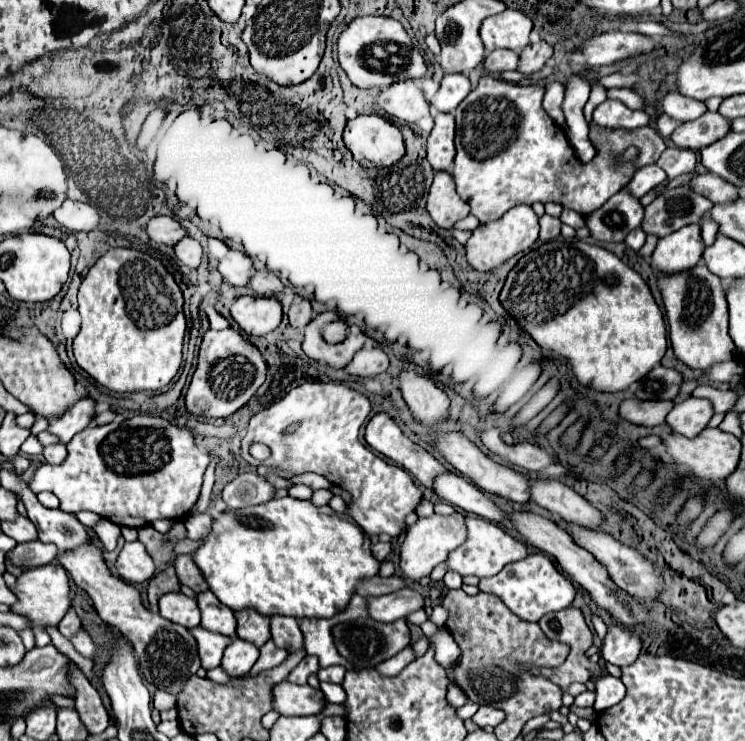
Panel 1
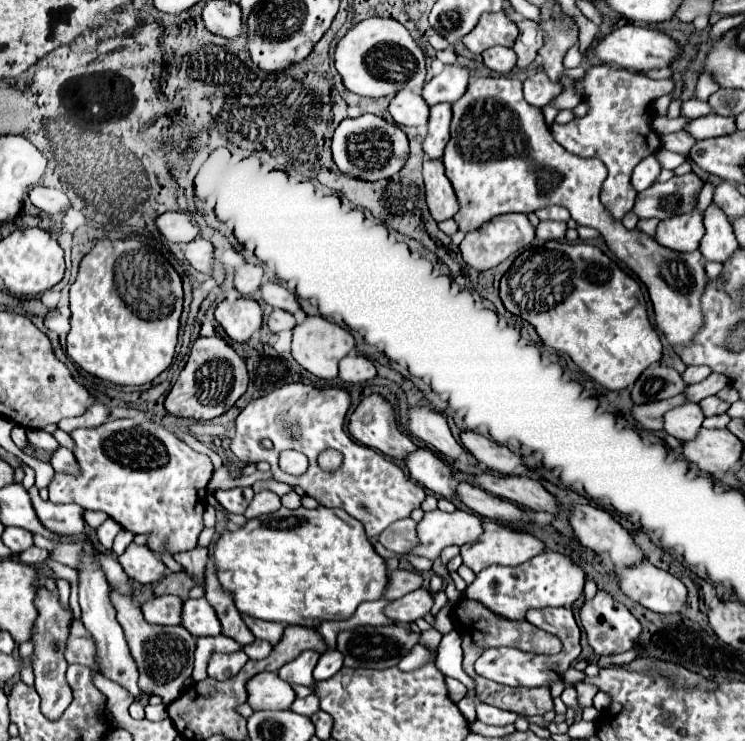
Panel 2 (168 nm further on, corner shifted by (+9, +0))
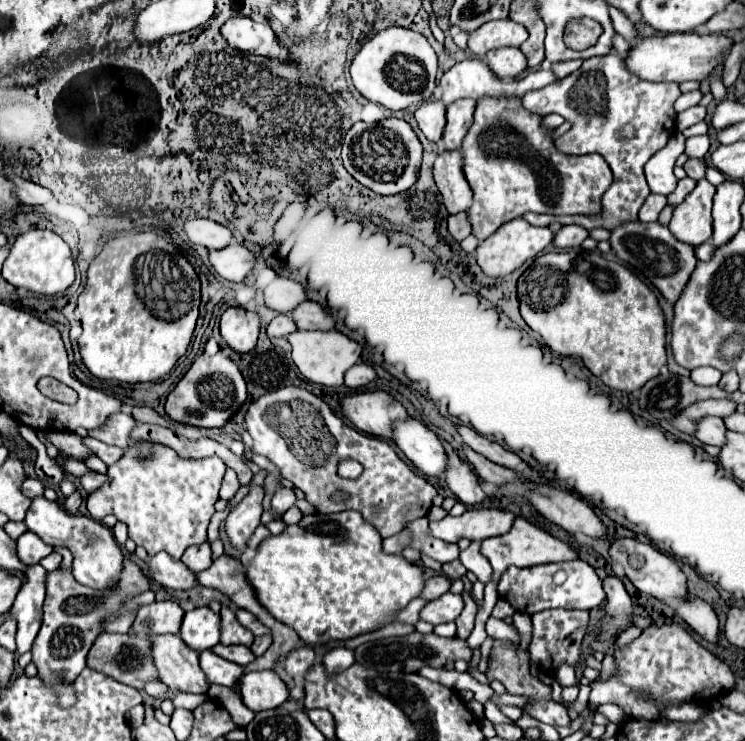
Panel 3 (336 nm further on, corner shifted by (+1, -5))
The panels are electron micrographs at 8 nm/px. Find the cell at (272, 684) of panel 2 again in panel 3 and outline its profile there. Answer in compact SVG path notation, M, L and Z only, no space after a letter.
M262 670L240 678L240 698L252 712L262 712L282 706L290 698L290 692L274 670Z

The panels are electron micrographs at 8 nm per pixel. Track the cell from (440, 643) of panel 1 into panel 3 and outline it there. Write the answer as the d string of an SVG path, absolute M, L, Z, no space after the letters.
M486 702L486 704L484 704L484 714L486 714L486 718L488 718L490 722L510 722L510 720L500 712L500 708L498 708L494 702Z

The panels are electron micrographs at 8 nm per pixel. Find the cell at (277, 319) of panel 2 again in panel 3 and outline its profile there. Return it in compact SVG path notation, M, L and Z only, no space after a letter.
M284 314L276 316L276 318L268 324L268 328L266 328L266 332L268 332L268 336L270 336L270 338L288 336L288 334L292 334L292 332L296 332L296 330L298 330L298 328L296 328L294 320L292 320L290 316L284 316Z

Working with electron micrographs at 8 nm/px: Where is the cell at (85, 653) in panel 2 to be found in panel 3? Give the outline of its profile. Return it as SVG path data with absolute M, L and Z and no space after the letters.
M102 632L92 644L92 648L86 656L86 664L88 664L88 668L92 668L96 672L104 672L106 676L118 680L120 684L134 686L138 690L142 690L146 680L158 680L158 676L154 672L154 664L150 660L150 642L146 636Z

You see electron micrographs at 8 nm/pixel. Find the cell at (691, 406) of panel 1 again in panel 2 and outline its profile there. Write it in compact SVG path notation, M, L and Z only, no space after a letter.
M684 403L664 415L664 431L682 441L690 441L698 435L702 421L704 421L704 413L702 413L700 405Z

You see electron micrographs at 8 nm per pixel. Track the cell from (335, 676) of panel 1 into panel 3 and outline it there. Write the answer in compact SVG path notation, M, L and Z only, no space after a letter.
M336 648L336 650L330 650L330 652L324 654L322 664L324 664L326 674L338 674L338 672L344 672L346 668L350 668L350 666L354 664L354 652L348 650L348 648Z

